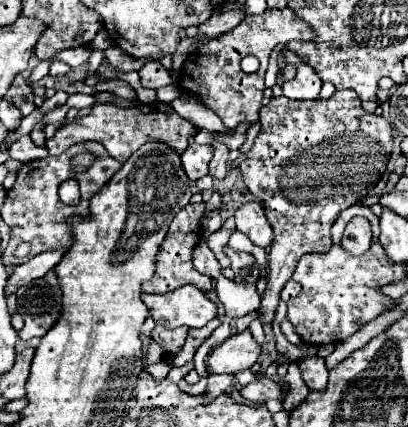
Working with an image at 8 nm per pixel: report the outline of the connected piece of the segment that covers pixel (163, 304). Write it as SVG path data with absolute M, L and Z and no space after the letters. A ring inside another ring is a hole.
M193 285L173 289L165 295L143 293L141 299L147 305L155 323L165 325L169 329L181 325L203 327L207 321L217 317L217 305L209 301L207 295Z

